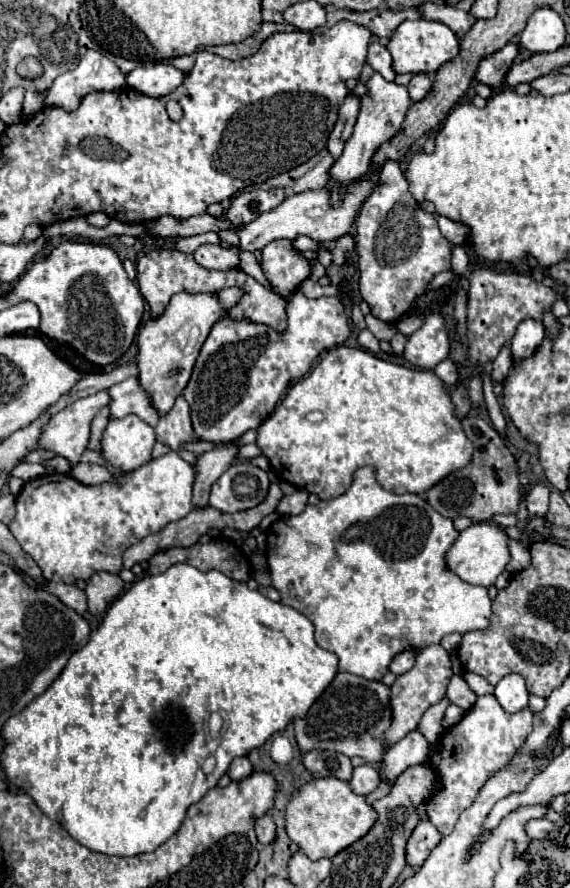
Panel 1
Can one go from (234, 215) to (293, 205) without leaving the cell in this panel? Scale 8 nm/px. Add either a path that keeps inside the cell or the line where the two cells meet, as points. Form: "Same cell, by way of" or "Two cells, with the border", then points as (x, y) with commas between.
Two cells, with the border (242, 226), (258, 219), (258, 216), (261, 216), (264, 212), (274, 210), (287, 198)

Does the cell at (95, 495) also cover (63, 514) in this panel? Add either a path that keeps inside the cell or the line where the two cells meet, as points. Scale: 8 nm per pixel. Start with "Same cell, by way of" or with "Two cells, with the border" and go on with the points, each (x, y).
Same cell, by way of (74, 502)

